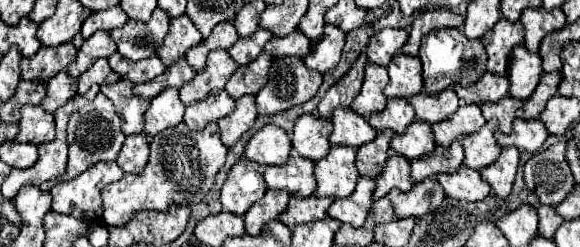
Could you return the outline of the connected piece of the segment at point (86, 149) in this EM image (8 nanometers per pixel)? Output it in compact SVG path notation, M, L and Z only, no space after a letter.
M100 93L92 103L88 103L86 107L82 107L80 111L70 115L68 121L68 167L66 173L60 177L60 181L68 181L74 179L76 175L80 175L82 171L86 171L88 167L100 163L100 161L114 161L118 157L118 151L124 143L126 135L120 129L120 117L112 105L112 101Z

